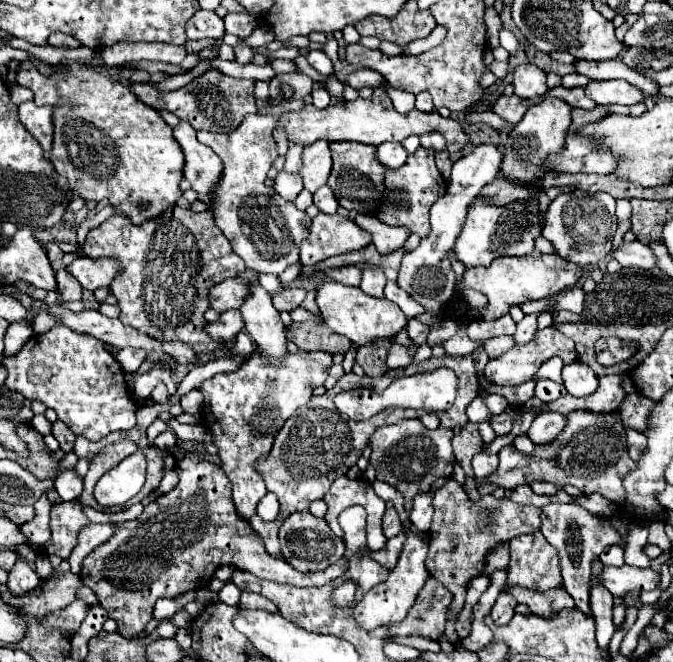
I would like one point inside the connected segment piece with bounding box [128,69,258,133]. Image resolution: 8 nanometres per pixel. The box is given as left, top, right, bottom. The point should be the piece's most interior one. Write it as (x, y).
(215, 102)

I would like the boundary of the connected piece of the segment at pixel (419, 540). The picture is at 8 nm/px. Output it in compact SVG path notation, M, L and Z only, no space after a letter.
M404 529L404 535L406 535L406 541L404 541L400 559L398 559L396 567L390 571L388 579L380 585L372 587L362 597L362 601L358 601L356 607L354 607L354 617L356 617L358 625L366 631L402 621L406 617L406 613L410 611L410 607L414 605L418 591L424 587L426 579L430 577L430 573L426 569L426 557L428 557L428 549L430 549L428 533L418 533L418 531L412 531L412 529Z

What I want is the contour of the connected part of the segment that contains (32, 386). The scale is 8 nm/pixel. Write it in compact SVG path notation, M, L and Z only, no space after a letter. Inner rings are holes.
M56 325L48 333L30 337L30 341L20 349L20 353L16 353L14 357L4 357L2 365L6 365L8 369L8 389L22 393L30 401L42 401L46 407L54 409L58 413L58 419L64 421L74 435L82 435L90 441L100 441L112 431L132 429L136 425L138 403L130 397L124 371L120 369L112 353L106 351L104 343L94 337L78 335L64 325Z

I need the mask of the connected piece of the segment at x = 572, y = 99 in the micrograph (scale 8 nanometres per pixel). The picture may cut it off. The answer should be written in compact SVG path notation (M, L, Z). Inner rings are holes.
M559 86L548 90L544 96L560 98L563 101L566 101L569 105L572 105L572 107L580 107L580 109L594 109L594 107L596 107L596 103L594 103L590 97L586 97L586 93L584 93L582 87L568 89Z

